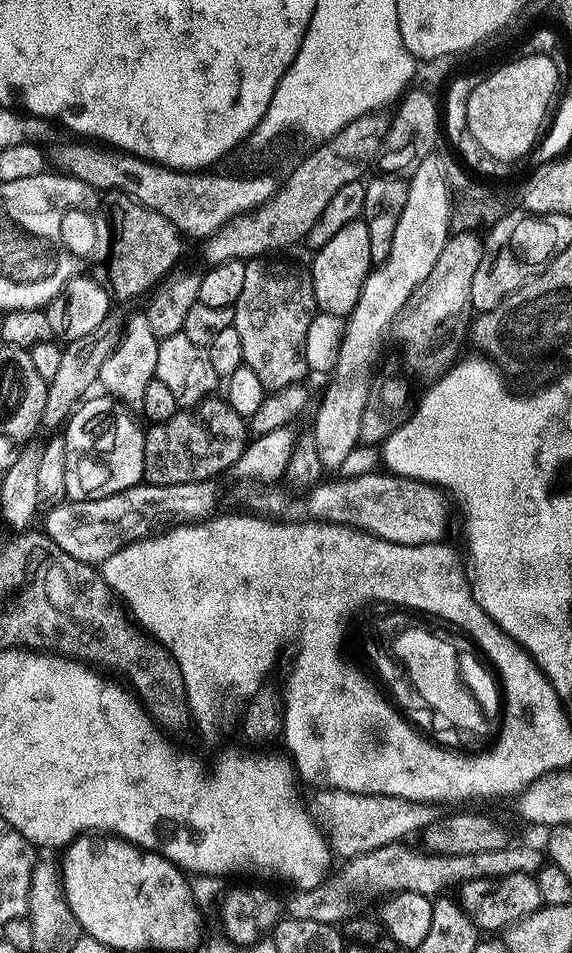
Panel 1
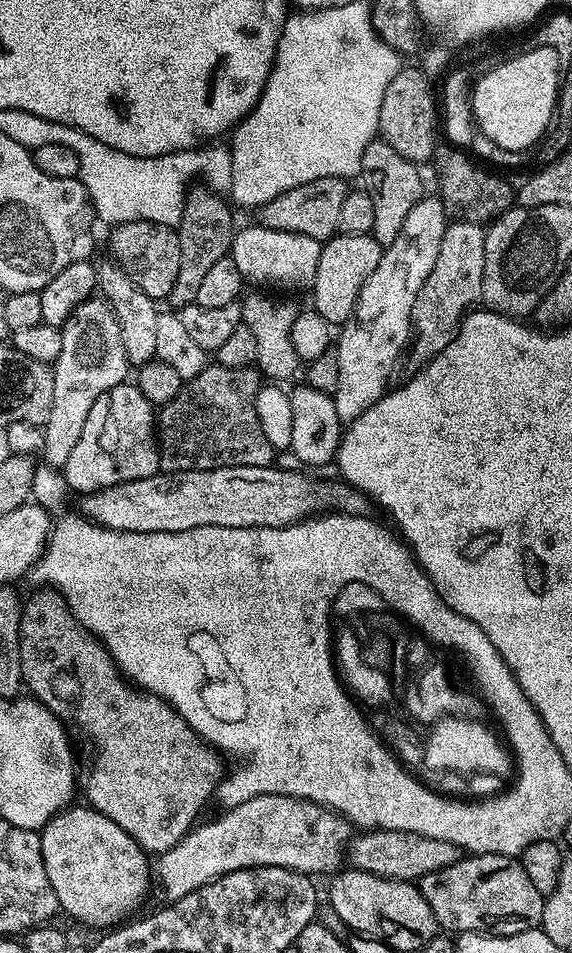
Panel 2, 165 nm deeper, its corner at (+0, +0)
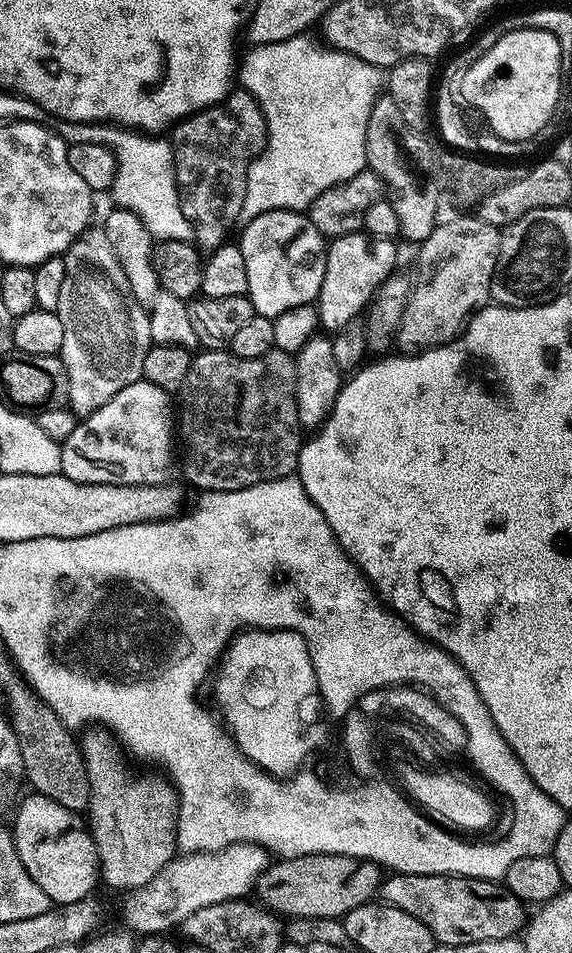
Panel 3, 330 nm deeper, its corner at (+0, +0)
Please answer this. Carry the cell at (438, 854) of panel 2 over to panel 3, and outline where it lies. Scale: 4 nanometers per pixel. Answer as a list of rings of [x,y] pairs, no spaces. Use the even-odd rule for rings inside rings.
[[[342,854],[290,856],[269,863],[254,889],[259,903],[284,918],[343,918],[350,910],[375,901],[382,869],[373,860],[355,860]]]

